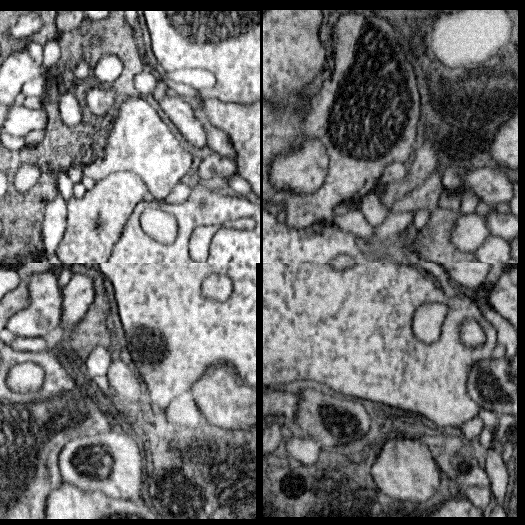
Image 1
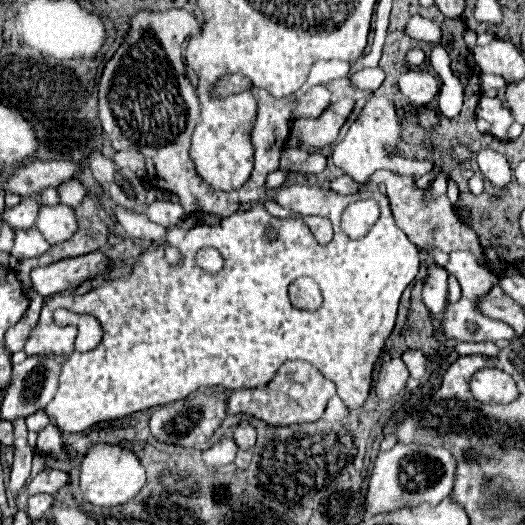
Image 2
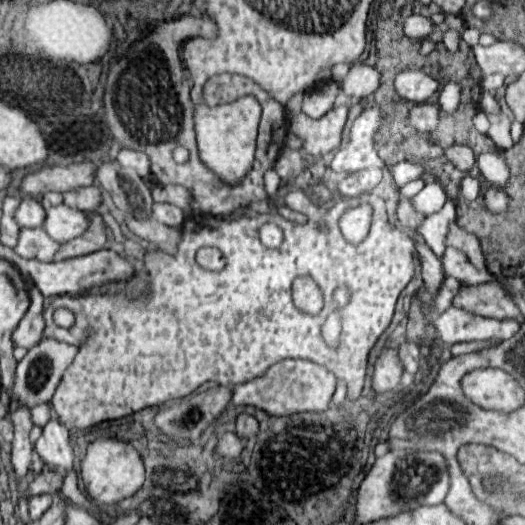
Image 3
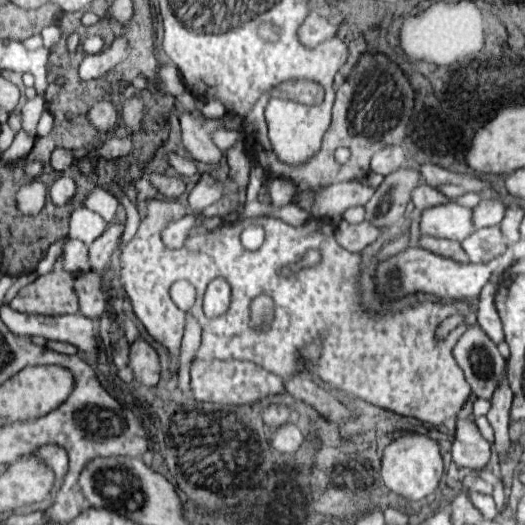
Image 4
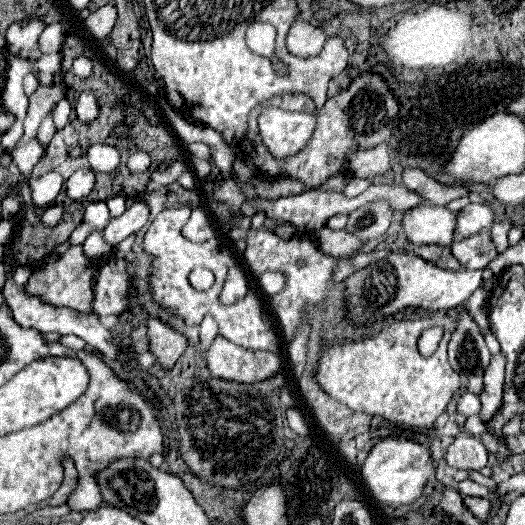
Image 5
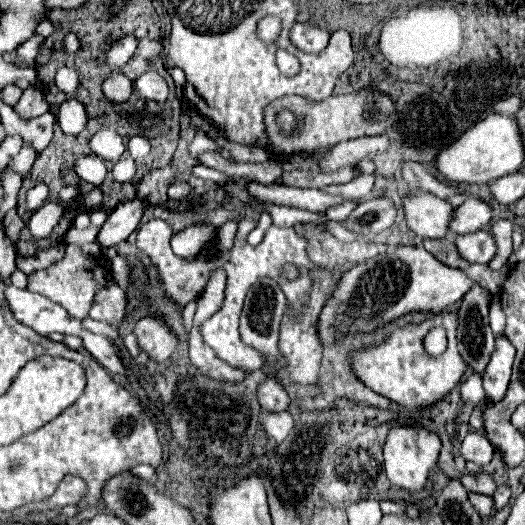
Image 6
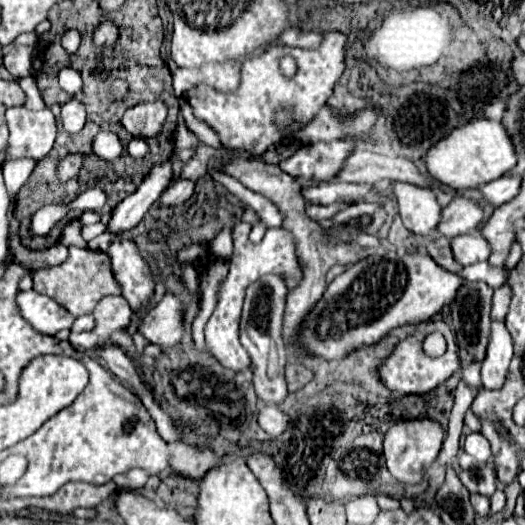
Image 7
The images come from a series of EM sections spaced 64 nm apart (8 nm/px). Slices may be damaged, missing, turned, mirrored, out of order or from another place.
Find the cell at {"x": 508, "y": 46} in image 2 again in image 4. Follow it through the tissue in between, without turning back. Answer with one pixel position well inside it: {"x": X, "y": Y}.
{"x": 11, "y": 54}

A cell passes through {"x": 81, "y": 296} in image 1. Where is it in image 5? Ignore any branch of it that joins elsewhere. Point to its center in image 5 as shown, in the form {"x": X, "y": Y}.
{"x": 130, "y": 223}

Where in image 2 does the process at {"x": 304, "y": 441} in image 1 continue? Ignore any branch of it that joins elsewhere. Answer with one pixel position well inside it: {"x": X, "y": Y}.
{"x": 223, "y": 452}

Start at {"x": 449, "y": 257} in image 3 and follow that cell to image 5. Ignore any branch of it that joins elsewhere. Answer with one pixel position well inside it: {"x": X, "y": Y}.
{"x": 97, "y": 246}

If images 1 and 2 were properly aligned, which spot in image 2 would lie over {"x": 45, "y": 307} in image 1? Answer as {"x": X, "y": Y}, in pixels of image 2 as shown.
{"x": 472, "y": 313}

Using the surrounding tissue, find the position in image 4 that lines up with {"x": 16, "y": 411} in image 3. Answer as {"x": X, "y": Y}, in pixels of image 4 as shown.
{"x": 508, "y": 411}

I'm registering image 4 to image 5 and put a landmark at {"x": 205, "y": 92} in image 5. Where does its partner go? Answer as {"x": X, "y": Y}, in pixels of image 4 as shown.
{"x": 217, "y": 84}

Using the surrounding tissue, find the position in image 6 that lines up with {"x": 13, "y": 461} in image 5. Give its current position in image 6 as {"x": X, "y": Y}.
{"x": 8, "y": 464}

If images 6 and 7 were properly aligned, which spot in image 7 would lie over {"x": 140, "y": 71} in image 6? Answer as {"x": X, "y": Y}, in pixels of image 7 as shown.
{"x": 140, "y": 71}

